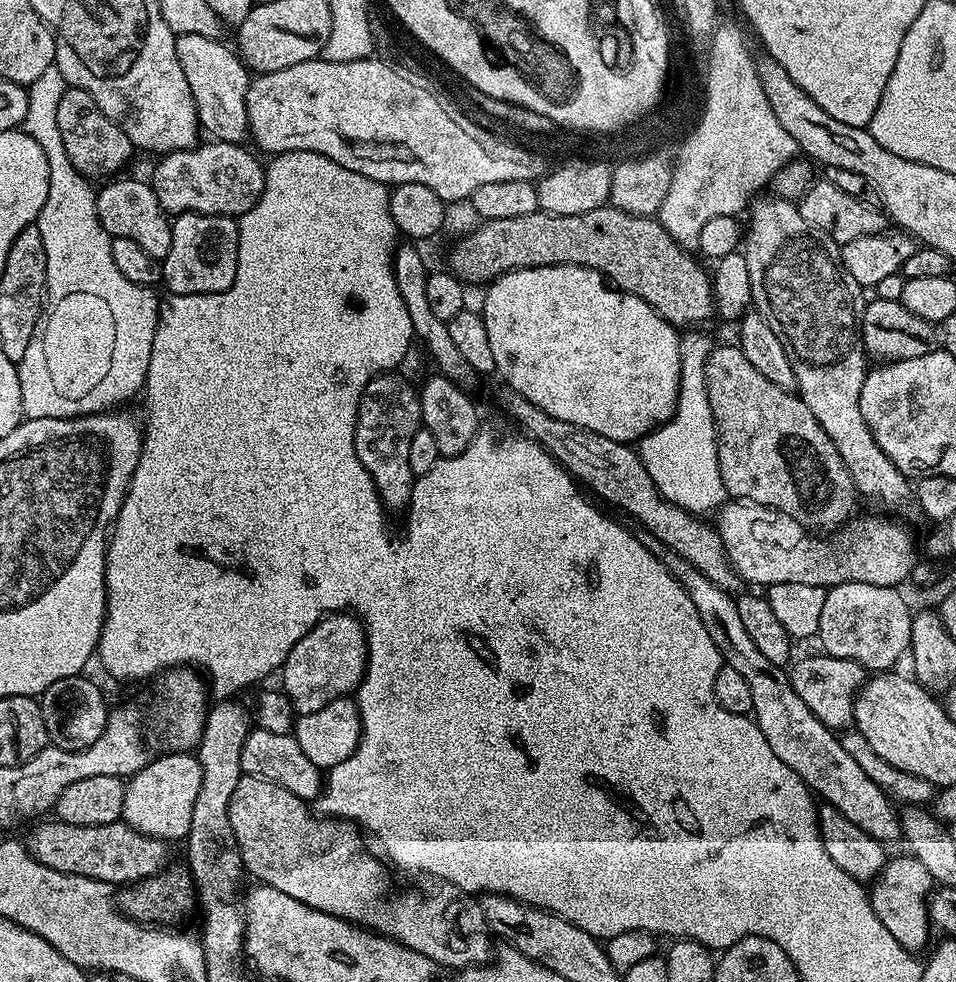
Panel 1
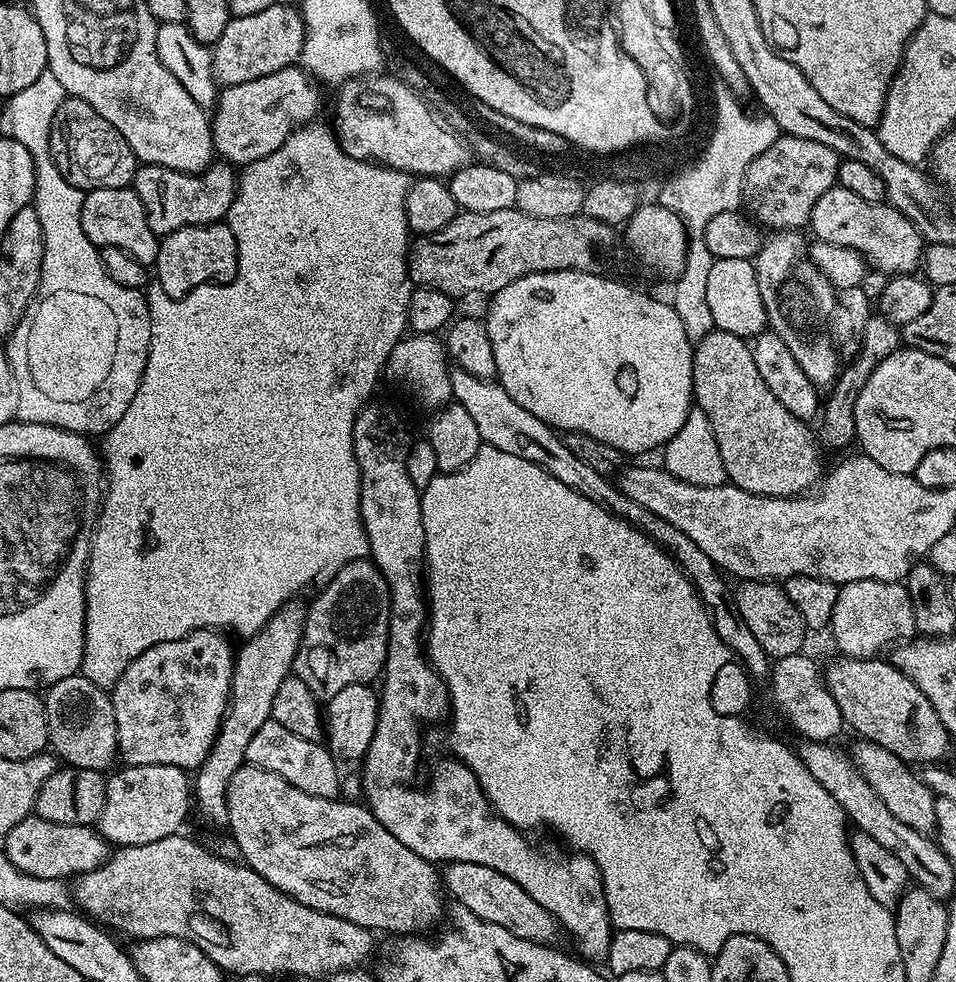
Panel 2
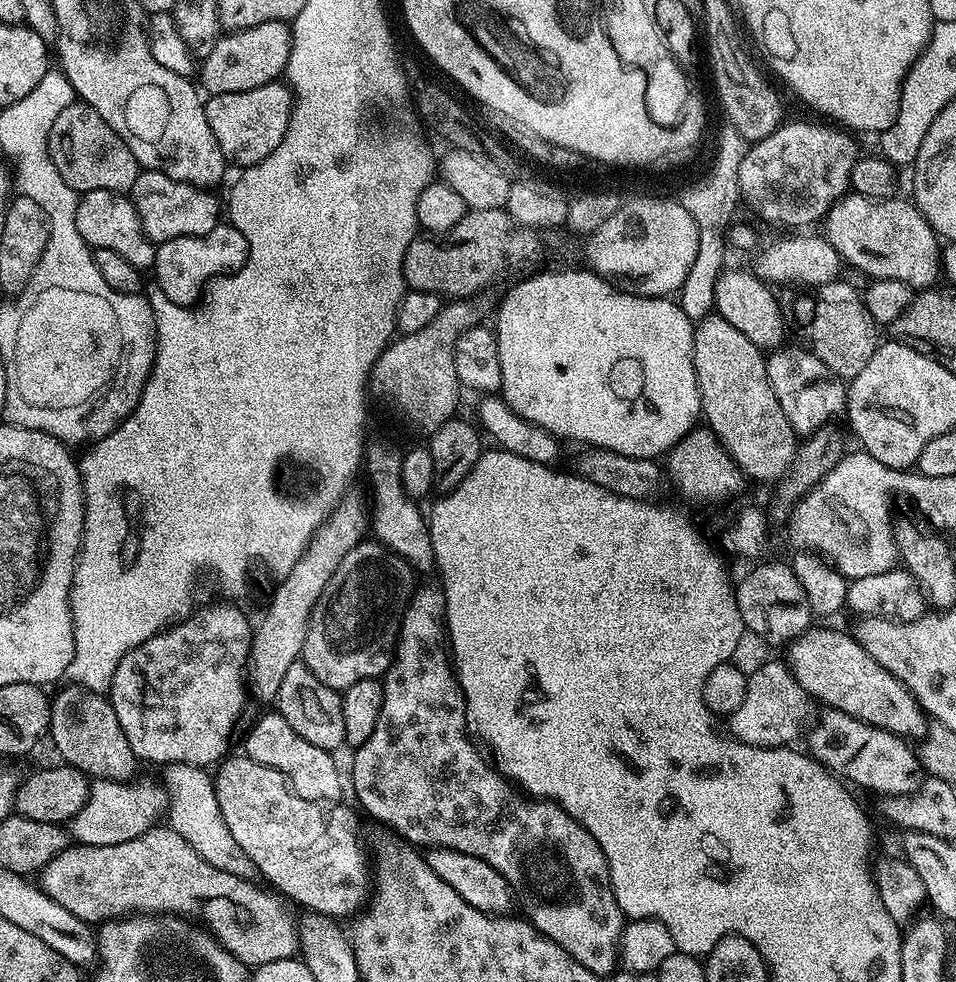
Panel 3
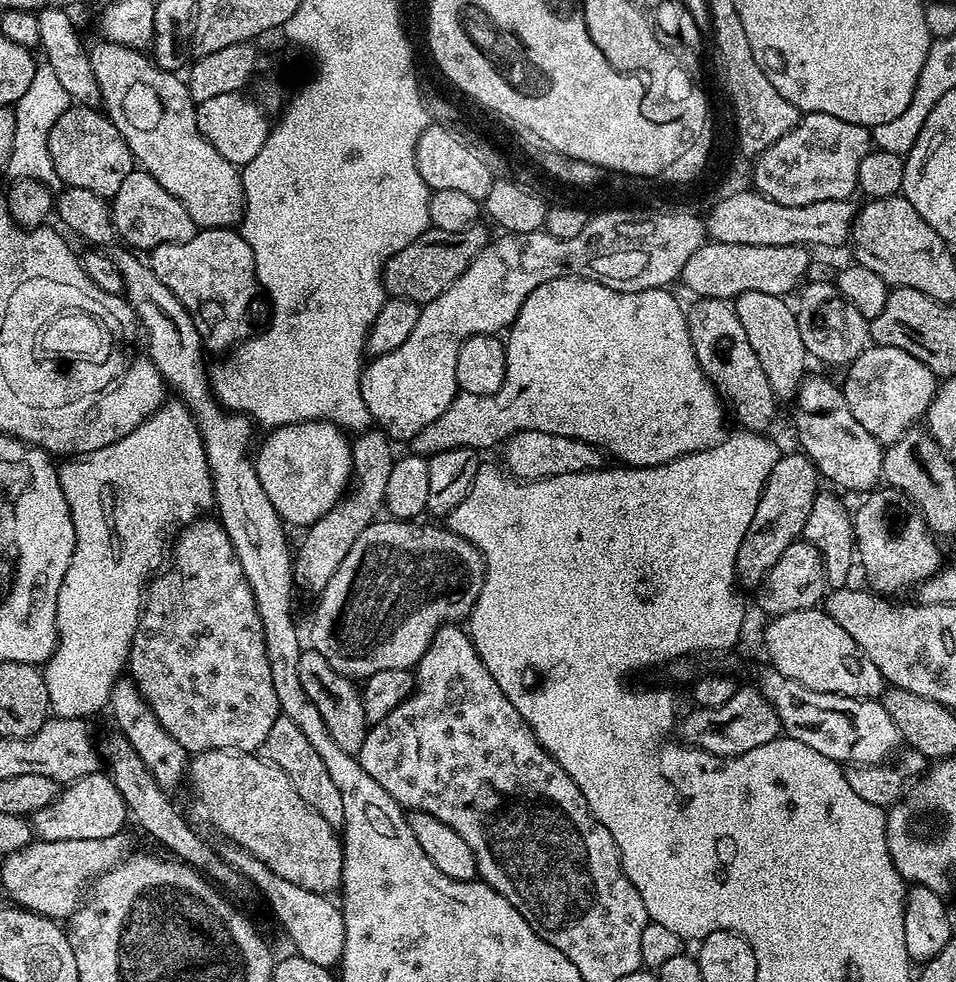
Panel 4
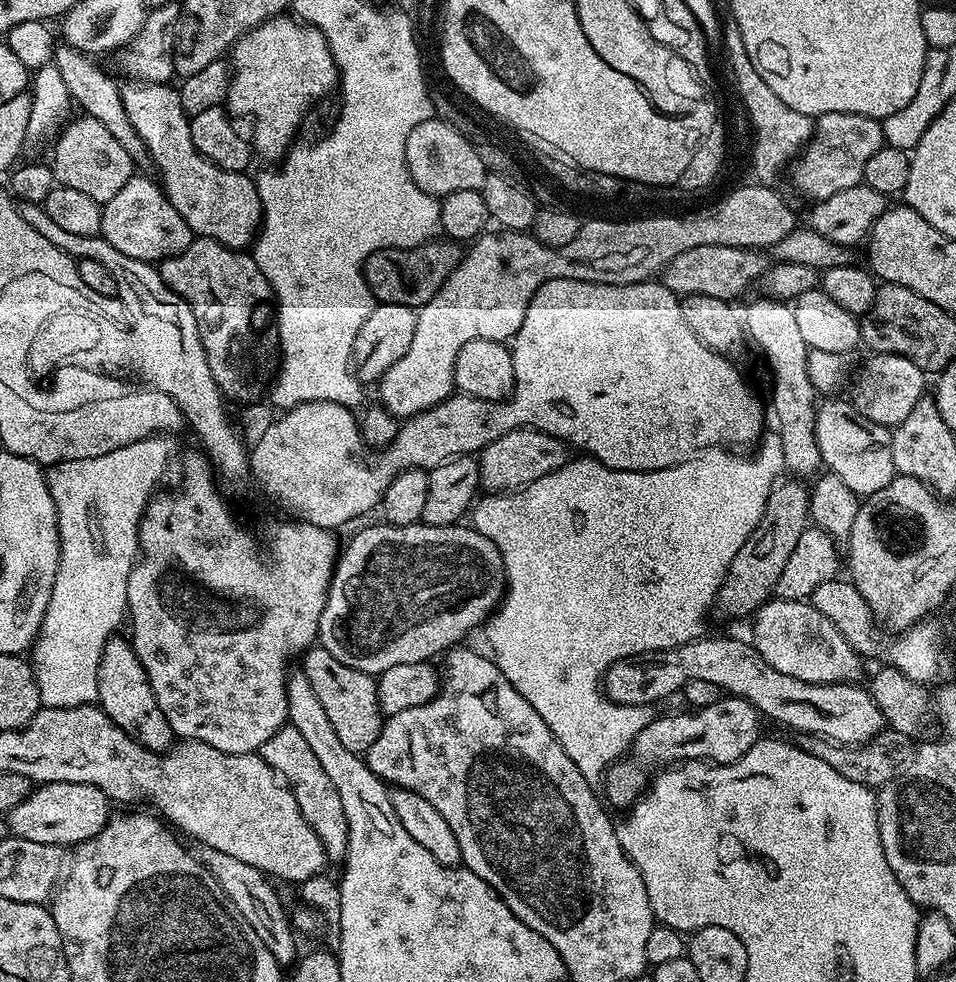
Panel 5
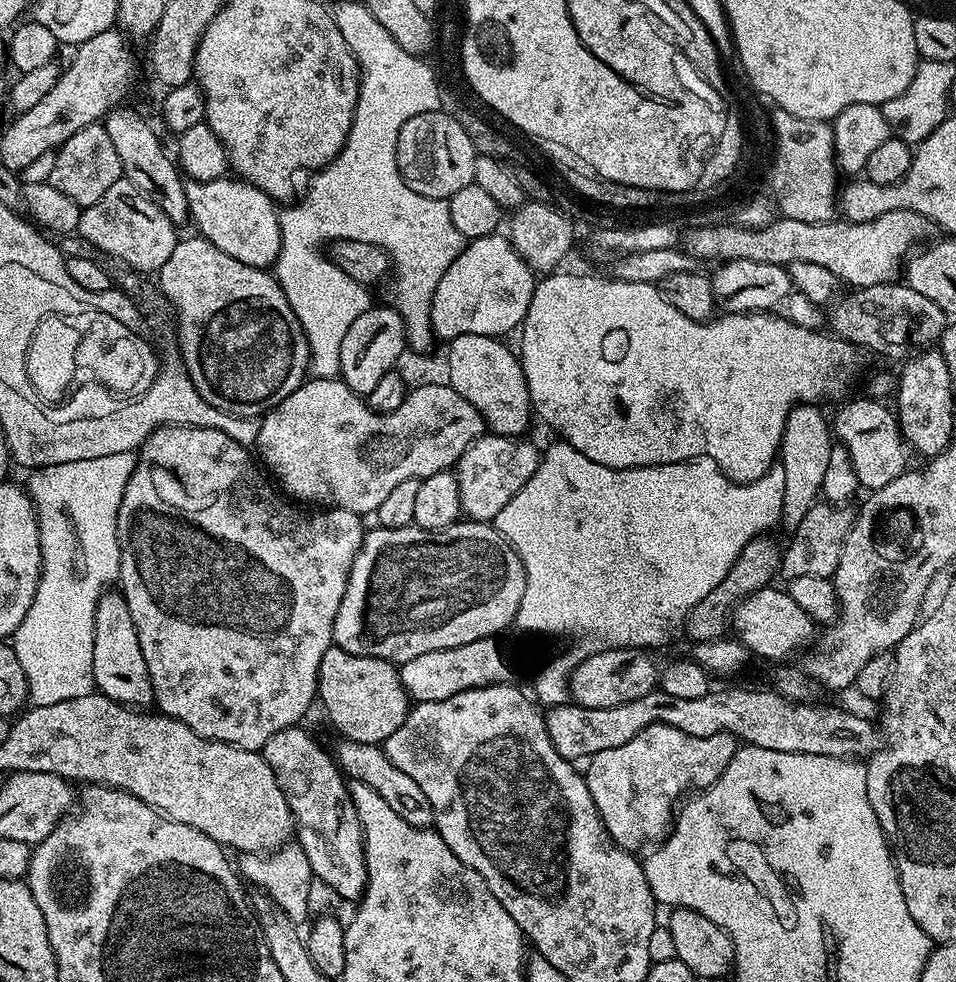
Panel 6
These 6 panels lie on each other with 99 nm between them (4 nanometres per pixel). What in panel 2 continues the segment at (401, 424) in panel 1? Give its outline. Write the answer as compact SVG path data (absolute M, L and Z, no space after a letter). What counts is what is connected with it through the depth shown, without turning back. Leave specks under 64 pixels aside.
M369 403L361 408L352 421L352 445L356 470L360 474L360 517L364 523L364 532L368 535L368 550L373 565L388 579L388 588L392 591L392 608L388 617L388 653L384 663L382 681L384 689L379 689L380 713L376 723L376 733L366 750L364 767L364 796L367 807L372 809L374 818L402 842L414 854L423 860L433 862L474 862L490 866L506 878L518 882L542 910L546 910L556 920L561 929L572 935L581 957L588 962L607 961L610 942L612 941L612 919L606 906L606 894L602 874L590 856L573 854L560 848L539 848L527 840L525 833L513 824L507 824L496 815L495 808L488 801L488 795L482 790L478 778L463 762L440 764L428 780L428 788L411 788L408 783L416 776L416 767L420 764L420 724L432 724L449 715L450 697L444 679L432 667L426 655L426 621L428 606L426 603L426 584L422 573L426 568L424 543L426 530L422 526L421 489L410 482L406 474L406 458L410 440L404 437L404 428L400 420L388 408L379 408Z

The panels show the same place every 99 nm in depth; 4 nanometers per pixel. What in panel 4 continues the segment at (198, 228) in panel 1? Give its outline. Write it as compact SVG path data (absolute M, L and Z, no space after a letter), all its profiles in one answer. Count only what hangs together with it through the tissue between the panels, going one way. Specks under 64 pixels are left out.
M205 228L197 231L194 238L181 244L163 244L151 249L150 256L154 274L158 274L162 286L173 292L178 302L182 302L182 306L186 306L209 353L224 351L227 353L237 344L251 340L265 323L266 297L256 277L254 250L250 250L250 246L236 228Z

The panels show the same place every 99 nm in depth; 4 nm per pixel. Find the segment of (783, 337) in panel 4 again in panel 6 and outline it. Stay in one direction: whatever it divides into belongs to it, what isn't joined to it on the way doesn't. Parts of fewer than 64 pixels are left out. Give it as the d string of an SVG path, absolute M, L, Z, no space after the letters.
M816 404L795 406L787 416L783 430L779 459L780 467L785 475L785 493L780 511L780 526L790 536L796 532L806 514L818 502L822 481L826 478L827 467L830 464L830 450L834 443L834 434L829 419L827 422L819 408L821 407Z

